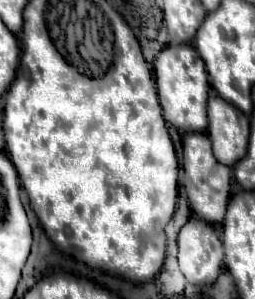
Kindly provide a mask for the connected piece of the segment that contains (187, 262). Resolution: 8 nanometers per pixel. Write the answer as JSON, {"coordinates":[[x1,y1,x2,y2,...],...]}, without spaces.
{"coordinates":[[190,217,178,233,178,263,190,283,214,283,224,265,222,241,210,223]]}

